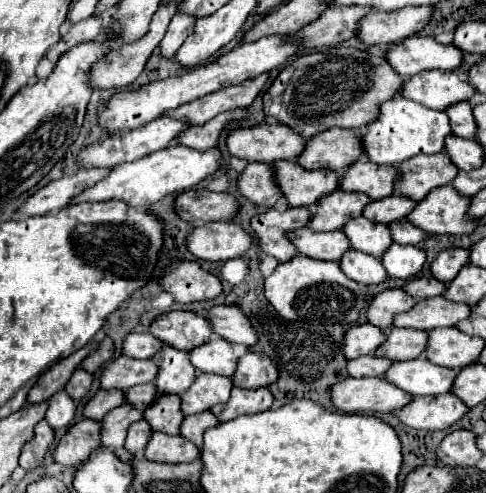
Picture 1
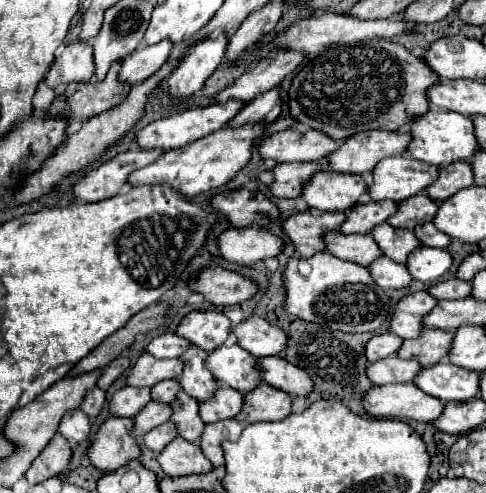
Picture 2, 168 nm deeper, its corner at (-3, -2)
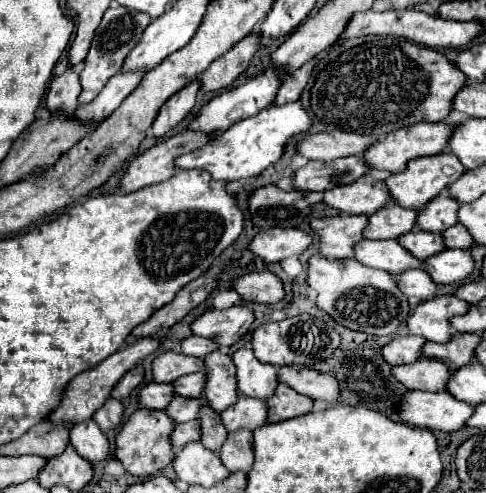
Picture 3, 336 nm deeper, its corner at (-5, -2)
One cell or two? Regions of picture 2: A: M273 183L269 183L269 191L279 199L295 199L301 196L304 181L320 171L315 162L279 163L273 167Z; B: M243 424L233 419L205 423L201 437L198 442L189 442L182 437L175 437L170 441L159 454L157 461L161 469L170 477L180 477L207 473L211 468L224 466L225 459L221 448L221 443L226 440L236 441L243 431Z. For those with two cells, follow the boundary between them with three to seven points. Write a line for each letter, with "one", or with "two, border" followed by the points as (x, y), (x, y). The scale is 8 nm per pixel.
A: one
B: two, border (198, 442), (198, 446), (204, 456), (214, 466)

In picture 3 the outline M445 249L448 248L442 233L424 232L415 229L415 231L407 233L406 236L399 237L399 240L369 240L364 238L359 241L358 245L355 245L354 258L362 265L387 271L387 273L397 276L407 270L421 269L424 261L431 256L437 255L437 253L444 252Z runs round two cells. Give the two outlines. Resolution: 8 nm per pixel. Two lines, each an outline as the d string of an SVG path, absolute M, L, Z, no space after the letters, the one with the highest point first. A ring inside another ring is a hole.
M418 229L399 237L399 243L423 262L448 249L442 233L424 232Z
M369 240L359 241L354 247L354 258L362 265L387 271L397 276L407 270L421 269L424 262L411 254L399 240Z

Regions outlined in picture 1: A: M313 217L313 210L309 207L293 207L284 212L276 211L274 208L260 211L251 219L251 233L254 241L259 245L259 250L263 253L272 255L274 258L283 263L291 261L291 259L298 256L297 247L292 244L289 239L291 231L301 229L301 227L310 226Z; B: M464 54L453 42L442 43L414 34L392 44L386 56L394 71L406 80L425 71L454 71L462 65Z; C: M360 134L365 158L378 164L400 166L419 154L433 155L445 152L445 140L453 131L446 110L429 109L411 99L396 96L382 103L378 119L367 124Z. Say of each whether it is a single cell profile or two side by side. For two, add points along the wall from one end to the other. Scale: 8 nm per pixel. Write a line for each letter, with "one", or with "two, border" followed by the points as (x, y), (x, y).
A: one
B: one
C: one

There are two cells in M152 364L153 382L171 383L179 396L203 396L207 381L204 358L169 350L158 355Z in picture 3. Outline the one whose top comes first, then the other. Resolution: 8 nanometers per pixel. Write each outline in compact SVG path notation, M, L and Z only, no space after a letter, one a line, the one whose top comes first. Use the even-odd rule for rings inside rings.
M173 350L158 355L152 364L152 381L157 383L172 384L184 375L206 371L204 358L193 357Z
M201 371L179 377L172 385L176 395L195 398L203 396L206 381L207 373L206 371Z

